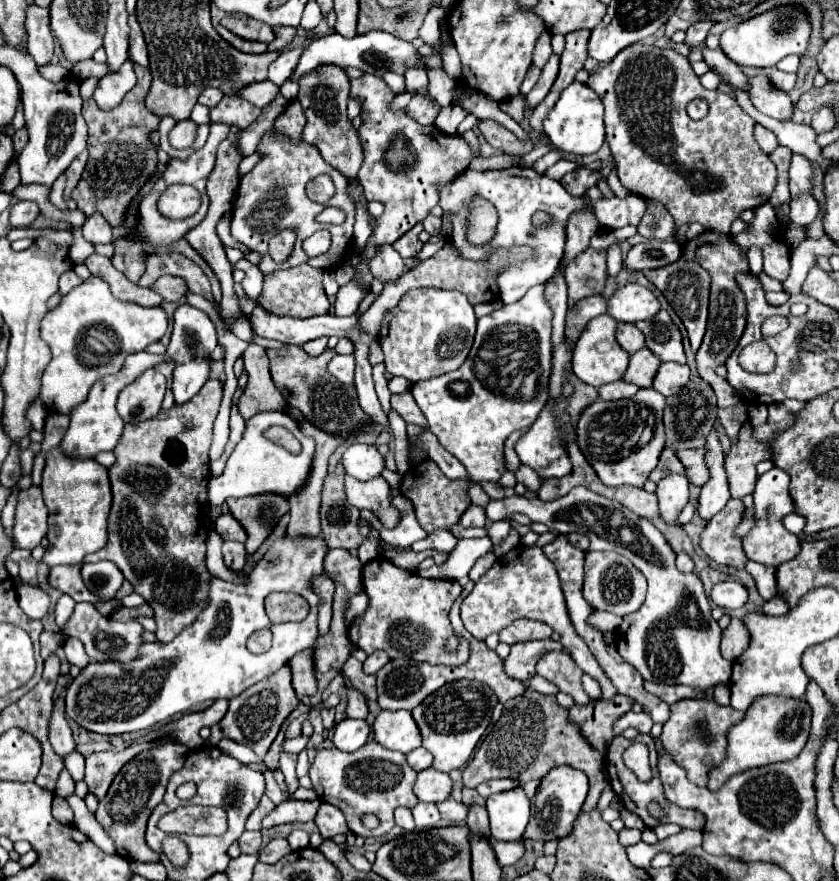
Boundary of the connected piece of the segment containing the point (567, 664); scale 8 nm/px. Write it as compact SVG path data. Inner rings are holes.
M546 652L536 662L536 672L556 684L562 692L570 694L576 704L590 702L588 694L582 688L582 670L576 666L576 662L566 656L564 652Z

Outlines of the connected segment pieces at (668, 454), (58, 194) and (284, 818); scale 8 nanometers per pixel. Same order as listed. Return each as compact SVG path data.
M664 448L664 452L660 454L660 464L656 466L656 470L650 474L650 478L654 480L654 482L658 482L660 478L664 478L666 474L672 474L672 472L684 472L684 466L682 466L682 462L676 458L676 454L674 454L674 450L670 450L670 448Z
M62 173L52 185L52 194L50 199L52 203L61 210L68 209L63 198L63 192L66 184L66 175Z
M286 800L278 804L264 820L262 820L262 830L274 828L278 824L288 824L288 822L308 822L314 820L316 810L320 806L320 800L312 802L302 802L302 800Z

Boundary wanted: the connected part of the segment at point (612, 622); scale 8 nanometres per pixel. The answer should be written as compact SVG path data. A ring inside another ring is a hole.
M594 612L590 618L588 618L588 626L600 630L602 634L606 632L614 632L618 626L620 626L620 616L616 614L610 614L610 612Z

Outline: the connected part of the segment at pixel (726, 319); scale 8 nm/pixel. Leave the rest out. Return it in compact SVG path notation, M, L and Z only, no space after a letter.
M714 232L714 238L718 238L718 244L702 244L696 248L694 252L694 260L700 262L702 268L706 268L712 276L712 288L710 288L710 316L708 316L708 330L706 330L706 336L702 340L702 346L700 350L696 352L696 368L698 368L698 374L704 382L708 382L718 398L718 406L734 406L738 402L742 402L740 396L736 396L736 390L730 388L730 384L716 376L716 368L720 364L724 364L728 360L728 356L734 352L734 348L738 346L738 340L744 332L744 326L746 326L746 304L744 304L744 294L740 292L734 276L736 272L742 272L742 270L748 270L748 262L746 262L746 256L740 254L738 246L732 242L730 236L724 236L724 234L718 234Z

